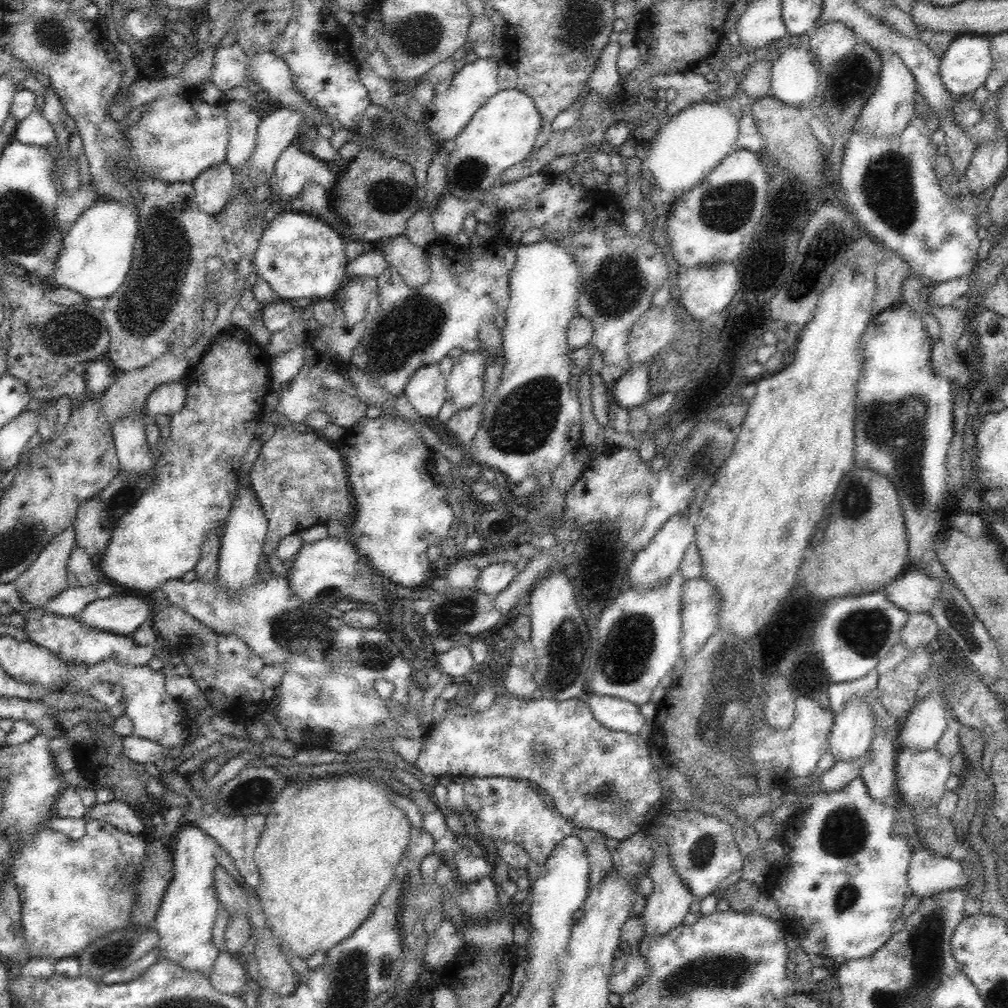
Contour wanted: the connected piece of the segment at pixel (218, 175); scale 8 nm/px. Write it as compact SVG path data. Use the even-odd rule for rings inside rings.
M225 161L202 171L194 180L195 203L206 214L219 217L222 208L230 201L234 187L234 169Z

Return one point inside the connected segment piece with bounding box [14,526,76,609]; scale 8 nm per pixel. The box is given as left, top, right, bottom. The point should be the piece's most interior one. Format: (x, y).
(48, 576)

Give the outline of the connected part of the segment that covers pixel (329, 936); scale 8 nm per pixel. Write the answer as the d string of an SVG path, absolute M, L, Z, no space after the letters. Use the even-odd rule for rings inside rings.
M348 773L324 775L318 782L290 781L278 792L254 853L260 875L255 890L267 926L285 954L305 961L316 951L327 953L371 915L395 876L412 830L406 813L390 801L390 792L380 780Z

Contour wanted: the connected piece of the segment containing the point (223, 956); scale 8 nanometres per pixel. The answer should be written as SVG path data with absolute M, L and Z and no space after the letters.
M225 949L218 951L217 960L209 975L211 986L220 993L230 995L241 993L243 985L249 981L246 966L242 965L240 954L232 954Z

